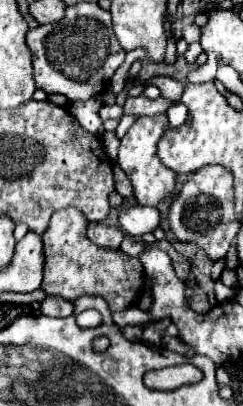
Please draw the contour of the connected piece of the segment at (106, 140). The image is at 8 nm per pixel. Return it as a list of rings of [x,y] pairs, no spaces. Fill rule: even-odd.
[[[106,132],[104,138],[102,138],[102,146],[104,146],[108,158],[116,164],[116,154],[118,154],[118,146],[120,146],[120,140],[116,138],[116,134],[114,132]]]

